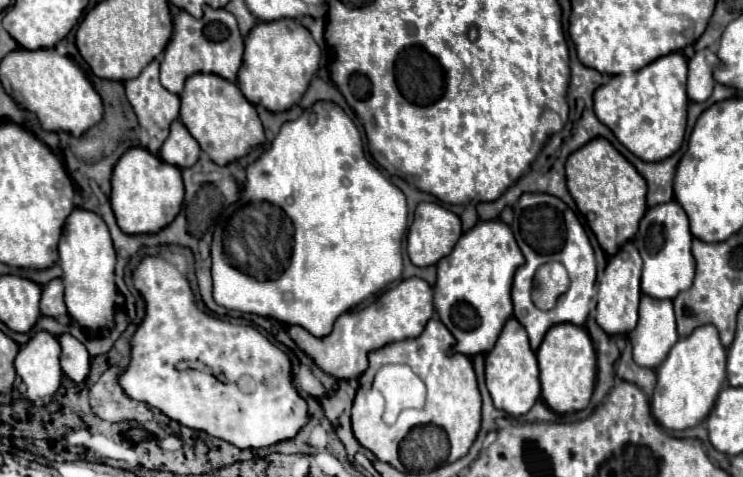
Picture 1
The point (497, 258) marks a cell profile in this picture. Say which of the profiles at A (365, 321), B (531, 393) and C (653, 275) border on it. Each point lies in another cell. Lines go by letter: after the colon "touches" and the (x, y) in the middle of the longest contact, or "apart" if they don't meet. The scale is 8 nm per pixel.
A: touches (433, 302)
B: touches (499, 335)
C: apart

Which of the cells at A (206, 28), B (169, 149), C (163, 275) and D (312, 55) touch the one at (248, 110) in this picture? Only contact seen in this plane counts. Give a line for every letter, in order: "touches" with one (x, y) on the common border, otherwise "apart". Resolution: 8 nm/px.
A: touches (207, 73)
B: touches (191, 135)
C: apart
D: touches (244, 95)

